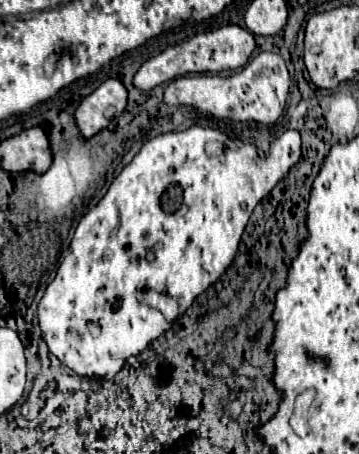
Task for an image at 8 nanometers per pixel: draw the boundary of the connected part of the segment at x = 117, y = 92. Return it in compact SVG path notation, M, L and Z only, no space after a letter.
M106 80L90 96L86 96L74 112L76 126L84 138L92 138L106 128L126 108L126 88L120 80Z

